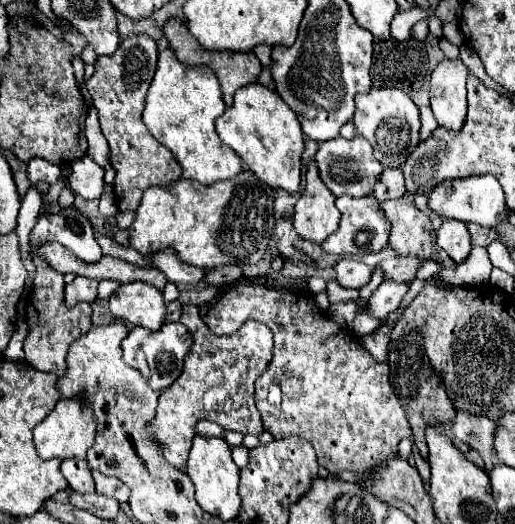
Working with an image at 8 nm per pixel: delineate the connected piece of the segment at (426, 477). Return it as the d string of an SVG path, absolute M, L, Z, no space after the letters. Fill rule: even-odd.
M416 447L412 449L412 453L414 453L414 459L416 459L416 469L418 469L418 473L420 473L422 481L424 481L424 487L428 489L428 483L430 483L430 465L420 457L420 453L416 451Z

